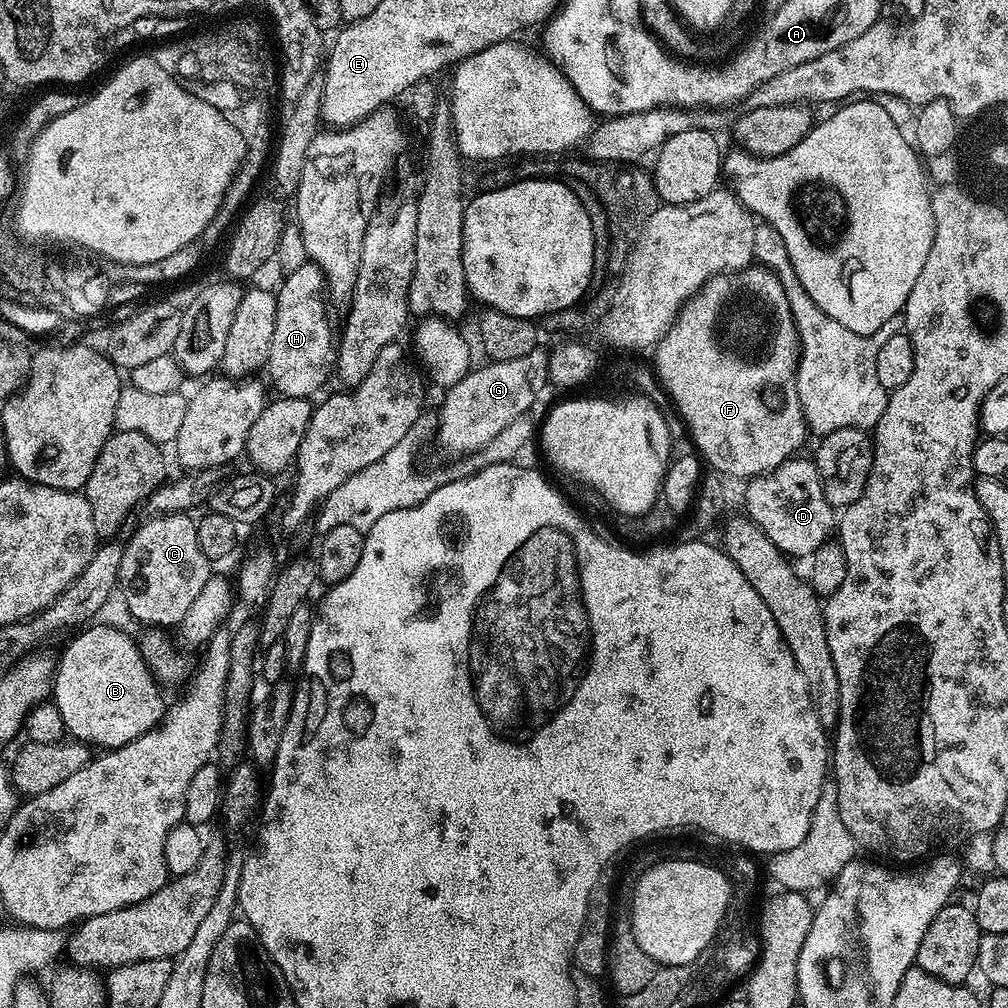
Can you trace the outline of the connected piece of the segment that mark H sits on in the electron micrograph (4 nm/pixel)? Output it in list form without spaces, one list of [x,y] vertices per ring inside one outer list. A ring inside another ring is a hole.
[[[305,262],[304,264],[298,266],[293,272],[287,273],[283,277],[285,280],[281,282],[280,288],[276,292],[276,317],[274,318],[274,332],[273,337],[270,338],[270,350],[268,351],[268,362],[266,365],[266,373],[268,372],[267,383],[277,388],[277,393],[280,396],[289,396],[290,398],[310,398],[311,395],[319,388],[320,383],[324,380],[324,363],[329,363],[330,353],[334,348],[334,332],[328,329],[328,312],[324,309],[324,304],[326,305],[325,297],[322,295],[322,289],[325,287],[324,276],[316,268],[315,264],[311,262]]]

